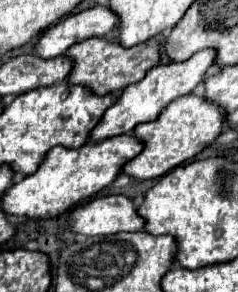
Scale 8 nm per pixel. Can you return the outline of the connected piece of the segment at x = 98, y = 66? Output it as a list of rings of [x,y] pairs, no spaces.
[[[106,38],[84,40],[66,52],[66,56],[70,56],[74,60],[74,68],[68,76],[68,82],[70,84],[84,84],[100,96],[110,94],[110,92],[120,92],[128,84],[142,80],[150,68],[160,64],[160,58],[162,58],[160,50],[162,50],[162,44],[158,42],[158,38],[150,38],[148,42],[132,46],[132,48],[124,48],[120,42],[106,40]]]

